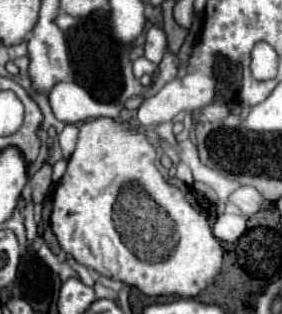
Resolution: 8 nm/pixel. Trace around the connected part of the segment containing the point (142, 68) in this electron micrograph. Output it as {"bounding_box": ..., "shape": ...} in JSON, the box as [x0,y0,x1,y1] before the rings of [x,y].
{"bounding_box":[133,57,155,79],"shape":[[[141,57],[139,61],[135,61],[135,63],[133,63],[133,73],[135,73],[135,77],[137,77],[137,79],[141,79],[143,75],[149,75],[149,73],[153,71],[153,67],[155,67],[153,63],[149,63],[145,57]]]}

